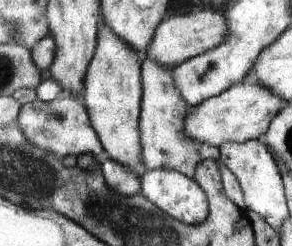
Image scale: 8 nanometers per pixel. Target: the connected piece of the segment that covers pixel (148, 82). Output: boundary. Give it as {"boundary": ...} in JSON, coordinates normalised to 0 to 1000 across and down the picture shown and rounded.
{"boundary":[[[497,228],[483,301],[490,394],[476,516],[486,541],[486,650],[500,687],[599,691],[664,728],[678,675],[709,650],[747,650],[753,614],[729,593],[685,585],[637,549],[640,415],[596,337],[596,276],[548,260],[517,228]]]}

